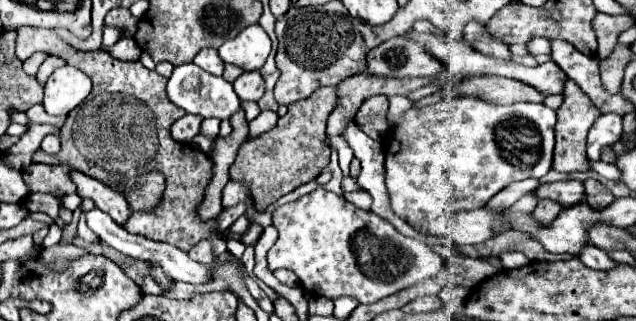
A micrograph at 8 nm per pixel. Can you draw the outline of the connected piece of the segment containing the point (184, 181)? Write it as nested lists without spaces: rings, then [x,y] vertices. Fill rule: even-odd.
[[[20,28],[16,38],[16,56],[24,62],[34,52],[60,56],[66,64],[82,70],[92,80],[92,94],[88,96],[88,102],[82,102],[76,110],[72,110],[72,114],[68,114],[64,126],[60,128],[60,152],[48,154],[38,150],[32,162],[66,164],[104,182],[106,186],[116,180],[120,182],[120,178],[136,178],[136,174],[144,174],[144,170],[160,170],[166,180],[160,210],[156,210],[156,214],[136,214],[132,210],[128,222],[124,224],[126,230],[174,244],[180,250],[190,250],[194,244],[208,238],[208,234],[216,230],[216,220],[202,222],[196,216],[196,206],[200,204],[204,188],[212,178],[212,160],[192,144],[172,138],[172,122],[186,112],[168,100],[166,78],[144,68],[138,60],[118,60],[104,50],[78,52],[62,42],[54,30]],[[142,160],[150,162],[142,166]]]

